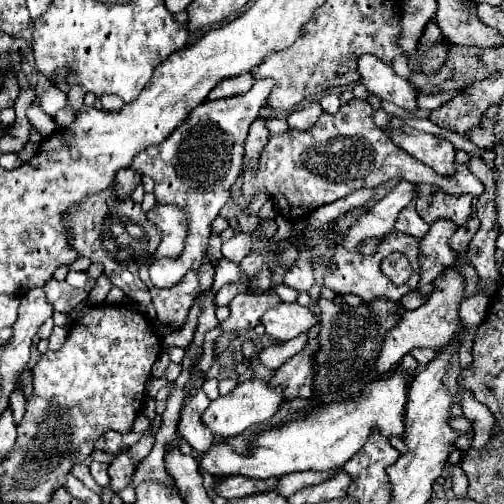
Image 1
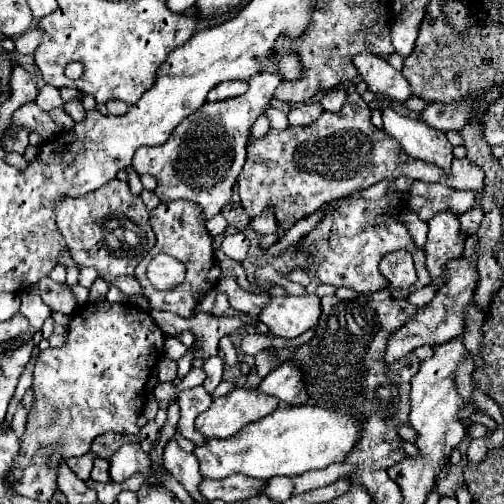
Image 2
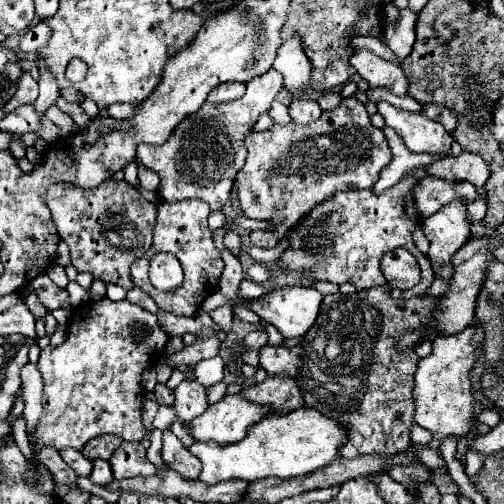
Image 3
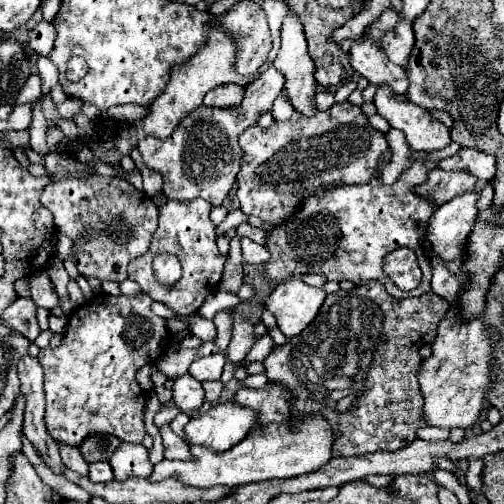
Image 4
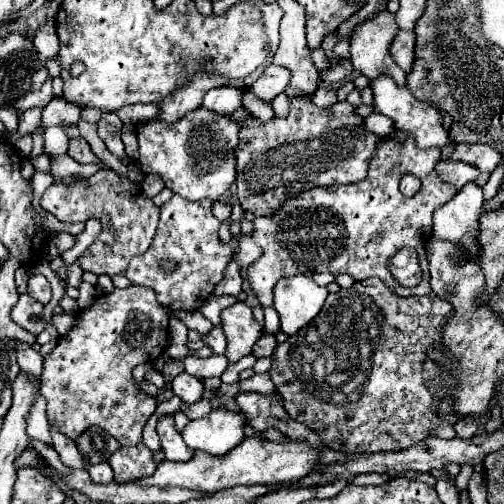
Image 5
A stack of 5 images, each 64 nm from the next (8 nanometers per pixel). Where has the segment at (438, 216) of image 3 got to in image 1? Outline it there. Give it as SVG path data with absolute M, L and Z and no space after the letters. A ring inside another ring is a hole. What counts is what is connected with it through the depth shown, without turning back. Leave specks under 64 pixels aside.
M436 220L426 236L420 240L420 284L416 292L420 294L430 294L432 292L432 282L442 276L444 268L450 268L456 264L454 252L448 244L450 236L454 234L454 224L450 220Z

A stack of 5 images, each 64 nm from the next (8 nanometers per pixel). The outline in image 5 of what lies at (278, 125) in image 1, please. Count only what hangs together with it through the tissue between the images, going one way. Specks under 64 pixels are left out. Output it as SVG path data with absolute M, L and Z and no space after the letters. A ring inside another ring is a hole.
M284 92L278 94L278 96L272 100L272 110L274 110L276 116L288 116L288 112L290 112L290 98L288 98Z

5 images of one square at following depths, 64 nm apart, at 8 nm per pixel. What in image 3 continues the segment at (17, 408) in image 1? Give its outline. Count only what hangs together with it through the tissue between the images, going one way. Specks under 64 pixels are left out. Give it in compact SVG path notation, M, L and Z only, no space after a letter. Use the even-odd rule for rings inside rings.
M18 416L18 418L14 420L14 424L12 424L12 436L14 436L18 448L22 450L22 454L24 454L26 458L30 458L32 450L30 450L30 446L28 446L28 432L26 432L26 424L24 424L24 416Z

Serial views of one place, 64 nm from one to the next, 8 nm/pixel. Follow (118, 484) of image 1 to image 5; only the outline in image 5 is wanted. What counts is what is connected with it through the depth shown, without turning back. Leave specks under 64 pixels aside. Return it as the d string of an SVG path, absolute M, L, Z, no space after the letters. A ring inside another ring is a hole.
M142 442L132 448L118 448L118 452L112 454L108 462L114 470L116 482L132 482L144 476L152 476L156 468L152 452Z

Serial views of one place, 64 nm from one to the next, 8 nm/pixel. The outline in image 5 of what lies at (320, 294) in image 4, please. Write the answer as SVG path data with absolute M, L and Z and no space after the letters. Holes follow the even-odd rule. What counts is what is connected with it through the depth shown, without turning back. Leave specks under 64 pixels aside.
M304 274L280 280L276 284L276 300L272 304L280 316L280 330L288 336L296 334L322 310L326 296L328 290Z

